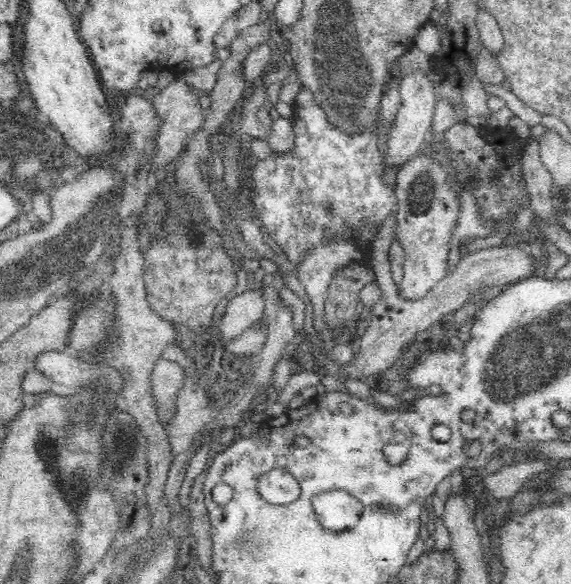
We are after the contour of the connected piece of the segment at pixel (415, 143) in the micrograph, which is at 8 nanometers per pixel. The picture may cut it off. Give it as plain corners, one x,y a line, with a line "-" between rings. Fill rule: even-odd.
422,69
406,74
401,80
400,99
398,111
396,111
395,119
391,123
392,131
388,134
387,139
388,165
398,165
398,163
410,161
425,149
427,141
424,139
424,135
431,127
437,102
432,80
422,72

